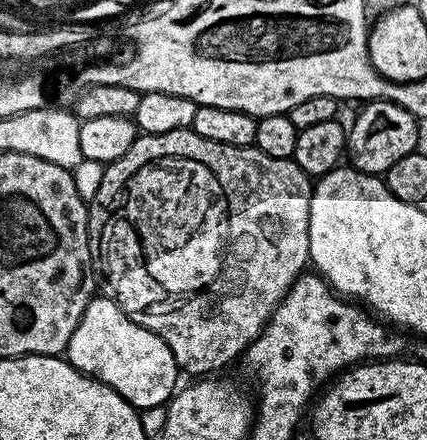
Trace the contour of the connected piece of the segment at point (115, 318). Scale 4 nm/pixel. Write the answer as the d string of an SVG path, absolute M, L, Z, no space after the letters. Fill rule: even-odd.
M112 298L90 299L78 328L74 328L74 336L70 336L66 358L81 374L97 378L140 412L164 406L178 389L174 352L157 334L131 322Z

